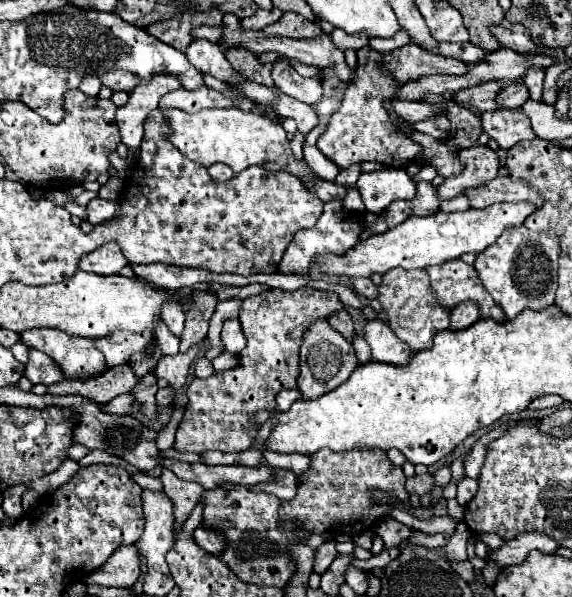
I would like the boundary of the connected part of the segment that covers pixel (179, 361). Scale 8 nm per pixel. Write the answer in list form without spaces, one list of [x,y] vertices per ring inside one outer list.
[[[192,346],[186,354],[174,354],[174,356],[162,356],[160,362],[152,368],[152,374],[160,380],[168,380],[168,384],[172,388],[180,388],[186,382],[186,374],[188,368],[192,364],[192,360],[198,356],[198,348]]]

